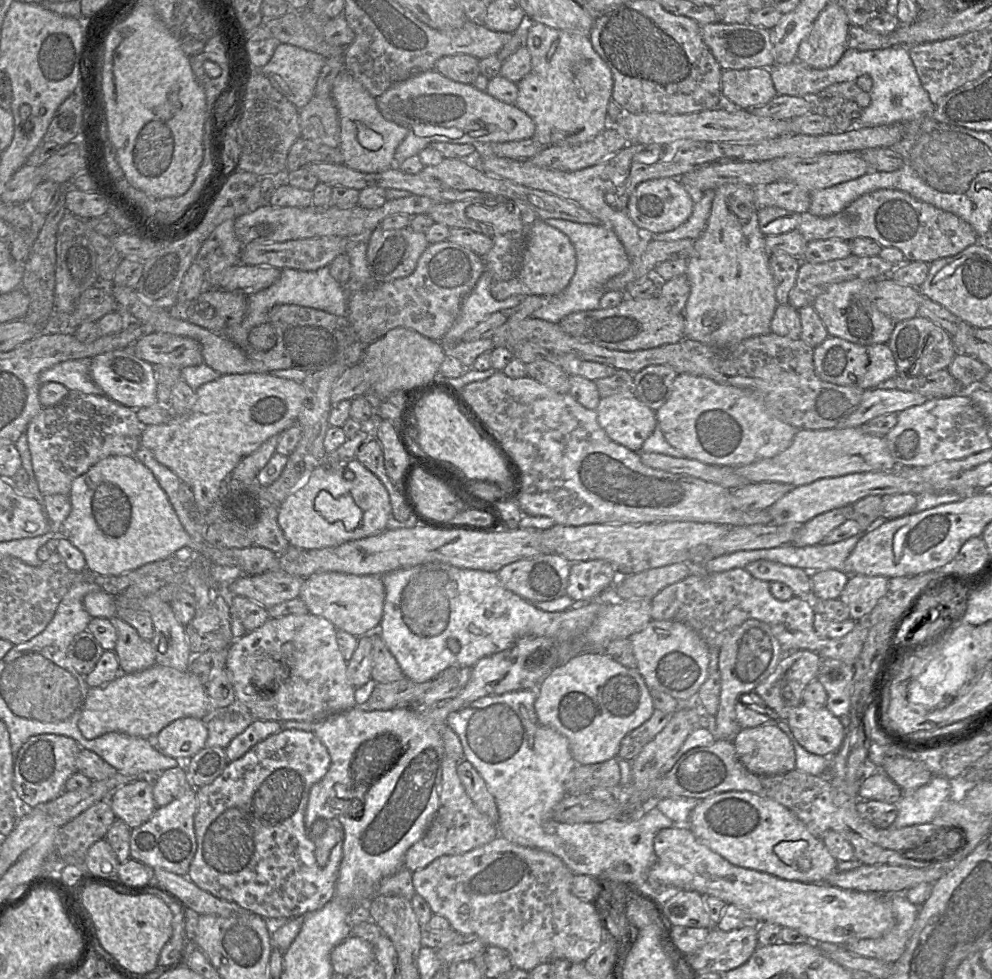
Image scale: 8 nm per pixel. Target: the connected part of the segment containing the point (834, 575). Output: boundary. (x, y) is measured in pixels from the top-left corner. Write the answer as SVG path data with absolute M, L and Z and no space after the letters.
M836 569L818 570L811 574L811 599L814 603L839 598L850 575Z

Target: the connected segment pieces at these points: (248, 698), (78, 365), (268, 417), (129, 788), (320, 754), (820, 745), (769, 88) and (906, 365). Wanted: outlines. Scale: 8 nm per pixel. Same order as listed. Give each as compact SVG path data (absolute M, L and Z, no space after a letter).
M313 614L287 615L280 618L269 618L260 628L247 632L246 635L234 642L227 649L226 669L230 674L236 700L248 709L254 719L268 720L268 721L305 721L318 722L324 720L334 714L346 711L356 706L353 687L347 679L347 661L344 659L337 641L336 641L336 627L328 620L315 616Z
M81 358L58 363L44 370L39 381L41 385L49 382L63 384L70 392L104 395L104 391L93 381L90 375L92 358Z
M269 373L222 375L196 390L196 401L191 411L175 416L169 423L144 426L141 446L148 449L158 462L172 470L193 493L200 514L206 513L216 502L223 483L246 456L255 452L269 437L284 431L297 420L304 400L302 383Z
M138 778L118 787L108 798L116 819L124 821L130 829L143 825L157 809L153 797L154 779Z
M283 729L265 740L256 744L241 758L229 762L223 773L212 783L197 788L197 811L194 817L194 829L197 840L197 851L190 865L187 877L199 888L212 895L234 902L246 910L266 919L269 923L280 923L289 919L304 916L316 911L329 902L335 893L336 881L343 855L344 832L341 823L337 819L331 819L329 826L338 829L338 843L331 850L328 862L320 866L316 860L315 844L310 839L305 827L305 812L311 787L320 781L330 767L331 759L325 745L310 731Z
M805 703L794 707L786 722L795 740L809 753L820 756L832 756L841 747L846 734L842 720L834 716L827 708L813 708Z
M770 68L723 70L721 91L724 103L739 109L752 109L771 101L777 92Z
M919 316L896 322L887 344L895 358L898 373L909 376L926 376L947 369L959 353L952 337L942 327Z

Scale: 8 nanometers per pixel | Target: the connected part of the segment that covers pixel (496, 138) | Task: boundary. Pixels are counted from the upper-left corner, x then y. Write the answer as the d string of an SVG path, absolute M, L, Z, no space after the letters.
M437 70L416 74L405 81L397 83L376 98L377 106L383 117L408 129L407 136L395 152L397 167L407 158L418 155L421 150L433 142L451 142L456 144L503 143L530 139L535 133L533 119L515 104L504 103L486 91L476 89L472 84L453 81Z

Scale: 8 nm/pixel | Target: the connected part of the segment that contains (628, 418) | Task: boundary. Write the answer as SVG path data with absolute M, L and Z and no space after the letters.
M634 395L601 397L597 408L597 421L614 442L634 451L641 451L644 441L657 426L656 414Z

